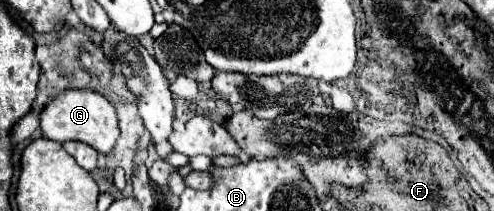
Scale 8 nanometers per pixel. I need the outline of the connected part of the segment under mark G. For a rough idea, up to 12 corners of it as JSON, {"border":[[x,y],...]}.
{"border":[[67,89],[41,111],[43,137],[107,155],[119,137],[113,105]]}

